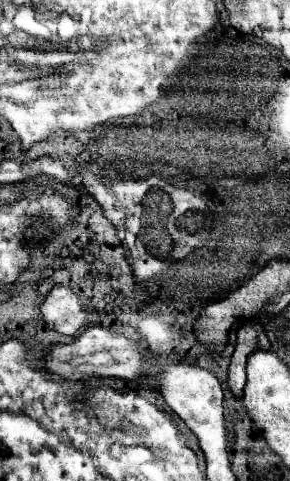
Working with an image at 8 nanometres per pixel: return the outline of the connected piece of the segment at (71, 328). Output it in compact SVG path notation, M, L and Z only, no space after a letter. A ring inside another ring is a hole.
M54 287L50 295L40 305L42 317L50 327L58 327L64 321L68 321L68 335L74 335L76 331L76 315L82 313L78 297L66 289L66 287Z

